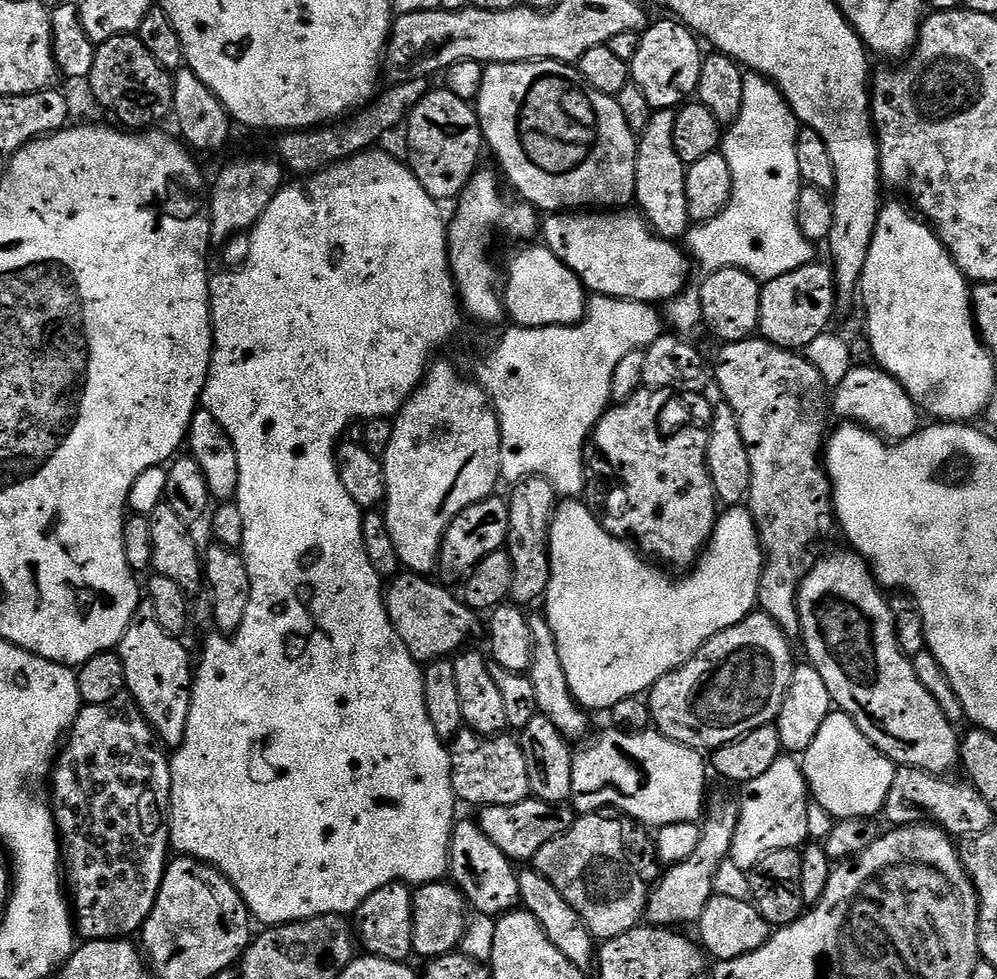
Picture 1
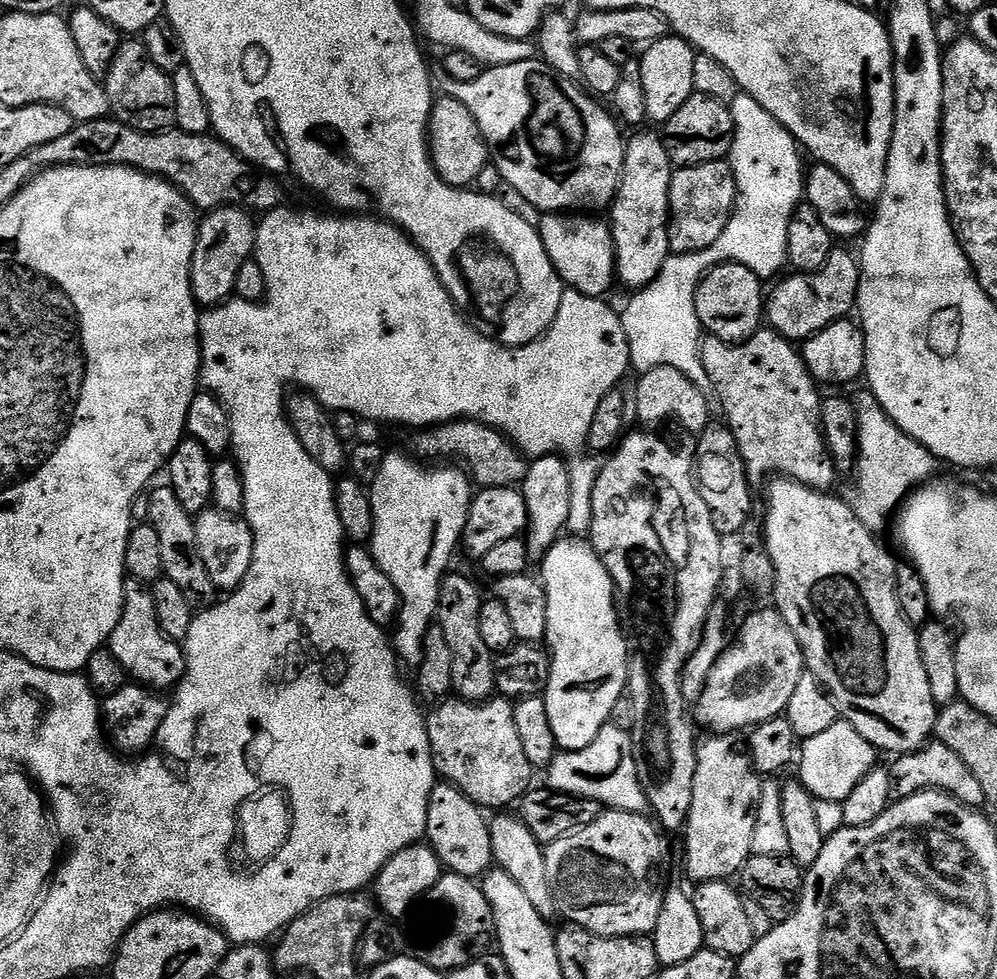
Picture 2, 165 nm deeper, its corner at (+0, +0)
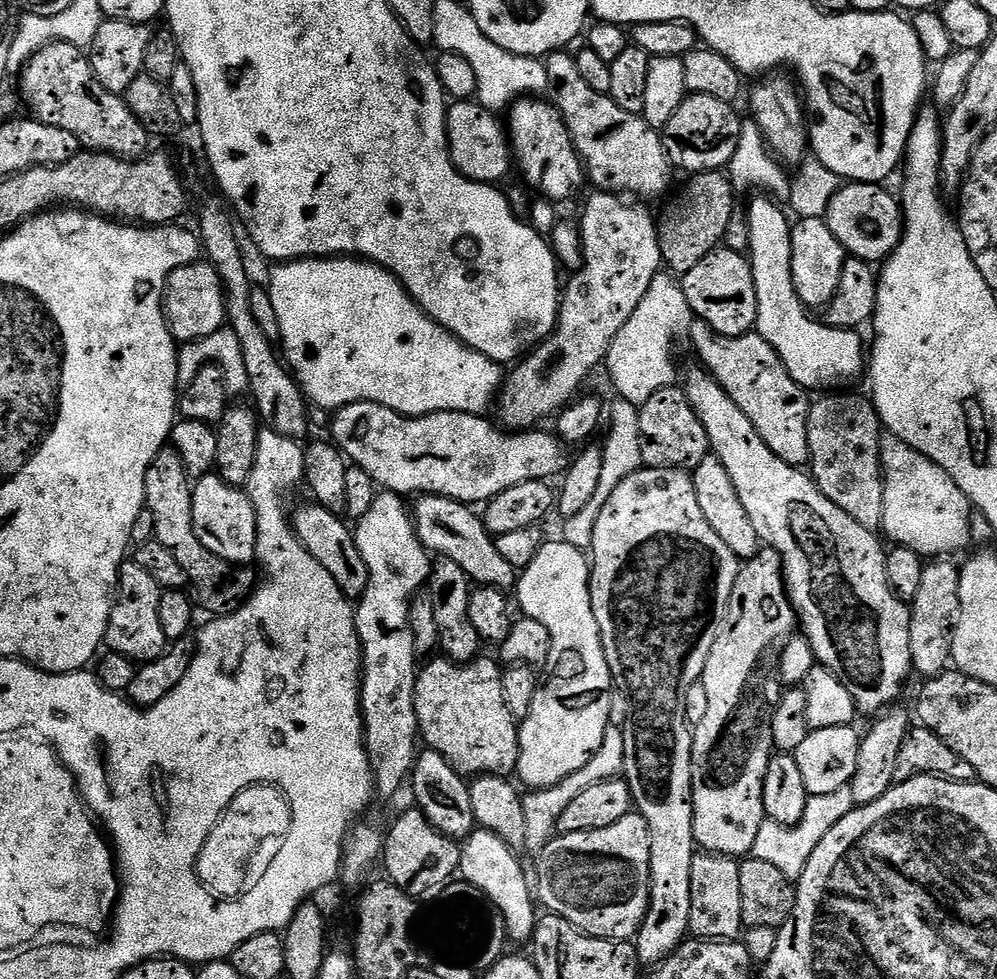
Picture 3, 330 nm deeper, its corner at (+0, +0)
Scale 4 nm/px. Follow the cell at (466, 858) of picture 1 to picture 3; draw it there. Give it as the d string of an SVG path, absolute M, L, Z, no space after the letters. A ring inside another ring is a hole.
M425 747L417 755L410 773L410 788L415 807L420 808L428 821L444 836L457 842L463 842L472 835L477 827L474 818L474 806L470 806L470 784L465 777L458 775L454 766L442 758L433 748Z

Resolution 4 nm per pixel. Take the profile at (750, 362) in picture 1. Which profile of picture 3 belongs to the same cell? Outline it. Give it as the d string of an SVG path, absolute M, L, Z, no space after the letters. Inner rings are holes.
M693 319L689 326L687 339L692 339L696 352L700 355L699 363L730 394L734 406L754 422L754 430L762 442L782 462L791 468L803 469L808 464L810 446L808 445L808 410L810 396L805 389L790 378L782 358L759 334L747 336L723 336L718 334L704 320Z

